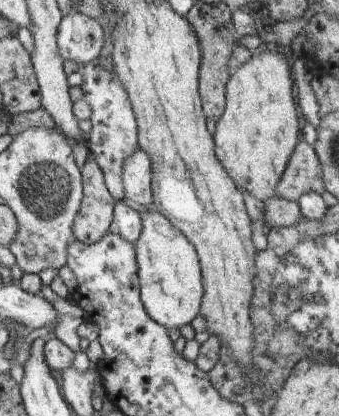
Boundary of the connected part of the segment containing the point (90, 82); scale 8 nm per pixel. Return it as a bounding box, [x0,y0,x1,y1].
[79,56,139,201]

